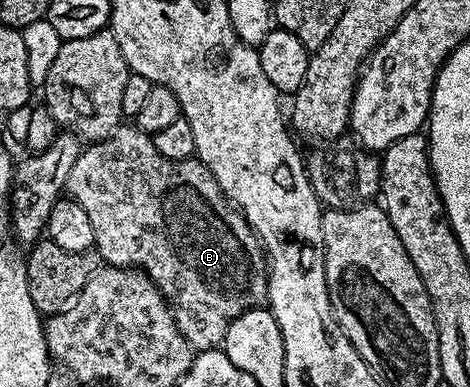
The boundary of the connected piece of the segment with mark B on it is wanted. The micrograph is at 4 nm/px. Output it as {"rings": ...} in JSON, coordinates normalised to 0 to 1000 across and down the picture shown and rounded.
{"rings":[[[255,323],[228,359],[215,359],[209,370],[179,377],[170,388],[155,437],[147,437],[138,494],[149,512],[164,519],[164,530],[172,530],[172,540],[181,540],[181,550],[189,550],[189,571],[198,581],[202,605],[202,638],[213,672],[240,690],[294,690],[298,700],[313,708],[330,729],[347,770],[362,783],[364,801],[372,809],[372,835],[381,845],[381,858],[389,863],[394,881],[402,881],[402,891],[417,910],[464,899],[474,884],[485,835],[494,835],[513,809],[540,793],[557,793],[568,783],[568,672],[560,633],[543,599],[534,594],[523,561],[511,545],[502,545],[496,527],[483,517],[470,478],[462,478],[453,447],[445,447],[445,437],[423,408],[360,416],[360,406],[343,406],[343,395],[334,395],[328,357],[311,349],[298,328]]]}

